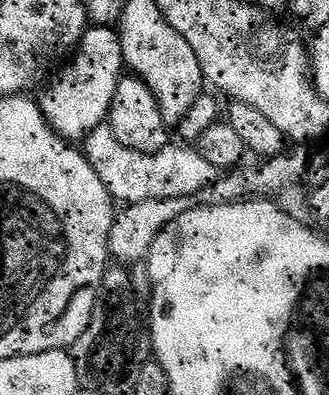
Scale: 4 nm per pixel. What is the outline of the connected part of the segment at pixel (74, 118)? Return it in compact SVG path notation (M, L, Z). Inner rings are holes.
M107 25L88 26L70 59L57 77L50 80L51 85L42 88L43 96L38 96L37 102L48 127L56 135L67 141L79 141L106 120L111 107L113 89L123 65L118 32Z

